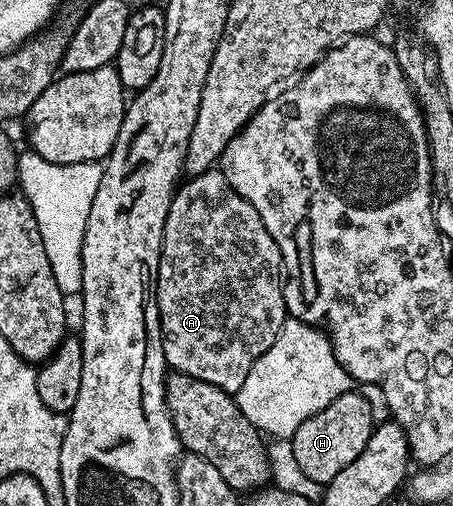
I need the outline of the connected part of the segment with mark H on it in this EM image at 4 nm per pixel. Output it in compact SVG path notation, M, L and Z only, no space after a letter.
M352 391L333 399L329 407L317 411L317 415L305 417L301 427L297 427L295 434L289 439L293 447L293 456L297 458L297 467L324 487L338 475L369 443L371 433L375 430L377 422L371 404L362 392Z

